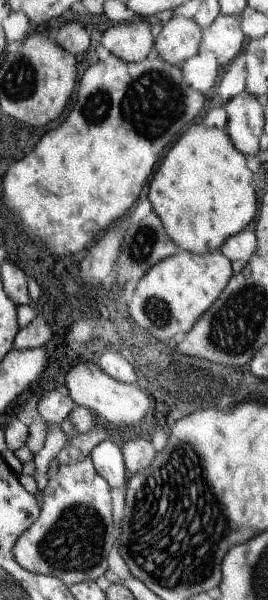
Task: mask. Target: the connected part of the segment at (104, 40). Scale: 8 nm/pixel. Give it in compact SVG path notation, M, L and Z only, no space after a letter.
M135 19L111 23L104 31L100 42L117 57L126 62L140 62L150 55L153 49L151 25L147 19Z

